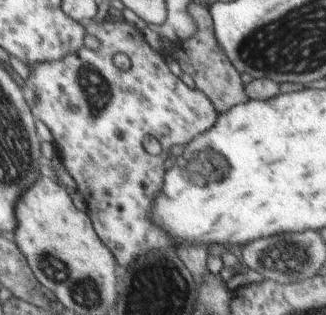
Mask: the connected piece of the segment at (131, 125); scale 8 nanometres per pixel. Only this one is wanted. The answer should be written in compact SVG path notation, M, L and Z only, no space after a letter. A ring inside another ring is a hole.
M109 17L102 22L85 23L86 33L93 35L100 46L91 49L87 45L67 53L62 60L44 61L35 64L25 84L34 91L35 115L44 122L53 135L53 143L68 172L76 179L77 189L87 201L88 213L94 221L99 237L114 253L119 265L129 267L141 255L163 245L175 245L166 230L150 219L154 199L164 188L166 171L163 161L170 157L173 145L186 146L195 137L218 123L220 114L216 105L201 89L189 87L180 76L175 75L165 61L163 53L155 51L143 33L127 21L115 21ZM117 53L124 53L131 63L128 69L119 69L113 61ZM154 136L162 151L151 155L143 145L145 137Z

